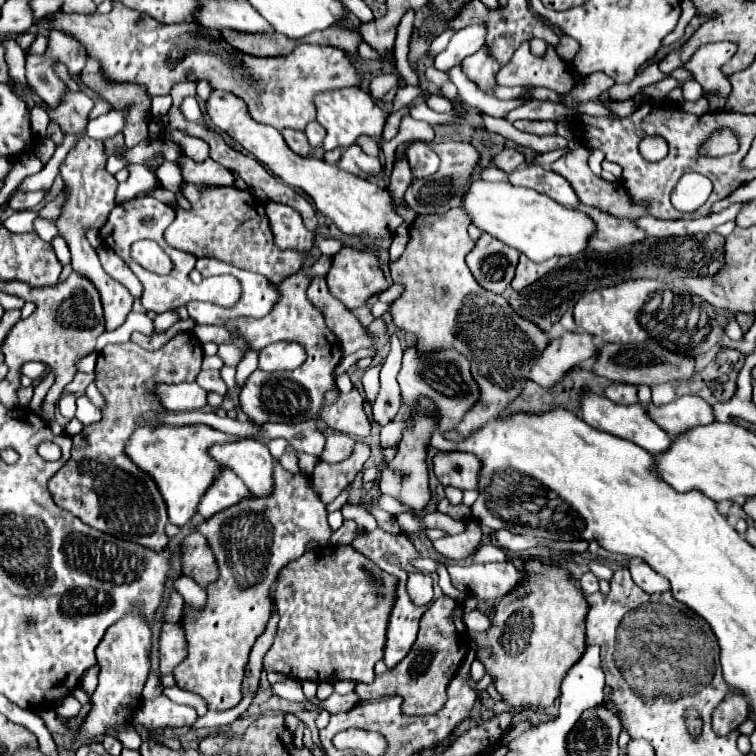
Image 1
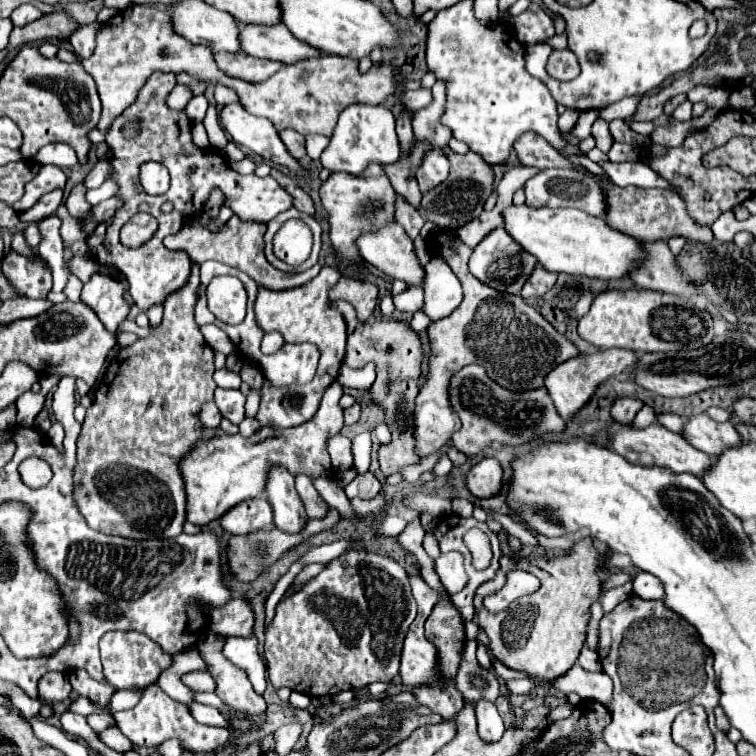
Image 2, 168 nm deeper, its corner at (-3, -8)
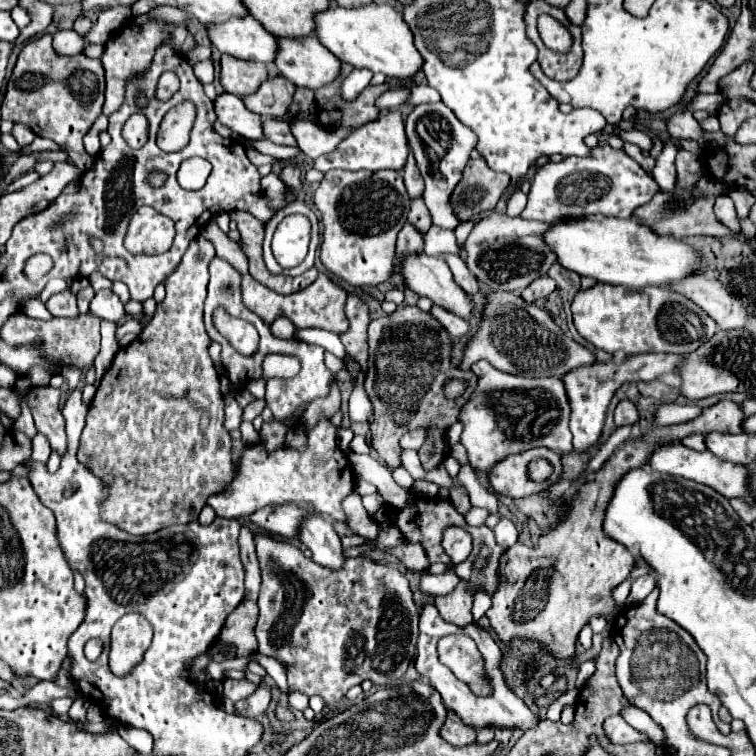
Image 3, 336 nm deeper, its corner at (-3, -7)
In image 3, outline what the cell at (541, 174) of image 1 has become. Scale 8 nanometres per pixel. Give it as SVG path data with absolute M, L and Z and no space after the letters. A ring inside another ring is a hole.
M610 145L596 147L586 159L566 157L560 163L550 161L540 167L532 179L528 205L522 211L522 217L546 223L564 217L584 217L592 213L628 219L632 217L632 211L648 203L658 189L660 187L656 185L652 175L644 173L642 167L632 161L622 149L616 151Z

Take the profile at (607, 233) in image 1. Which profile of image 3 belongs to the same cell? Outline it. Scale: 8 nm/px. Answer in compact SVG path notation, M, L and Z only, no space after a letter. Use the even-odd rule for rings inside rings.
M684 277L670 287L702 307L722 329L738 329L748 317L742 303L716 277Z

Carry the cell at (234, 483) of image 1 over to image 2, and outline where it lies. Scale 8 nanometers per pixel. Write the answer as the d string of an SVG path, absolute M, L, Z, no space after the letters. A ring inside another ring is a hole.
M266 496L252 498L250 502L242 502L242 506L234 506L234 510L228 510L220 524L224 530L232 534L252 534L264 528L274 526L274 514L270 500Z

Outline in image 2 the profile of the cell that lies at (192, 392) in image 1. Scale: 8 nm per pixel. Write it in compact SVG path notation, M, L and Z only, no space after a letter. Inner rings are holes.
M206 402L206 406L202 406L202 422L208 428L218 428L222 420L222 414L218 410L218 406L214 402Z

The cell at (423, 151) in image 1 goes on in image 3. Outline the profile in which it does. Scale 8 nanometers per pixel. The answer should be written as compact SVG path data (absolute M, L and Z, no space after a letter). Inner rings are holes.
M442 101L432 105L416 105L414 111L406 119L406 137L414 151L418 169L424 177L424 203L430 209L432 225L440 229L454 229L458 225L458 219L454 217L448 199L452 189L462 177L462 169L466 161L470 159L470 151L476 145L474 133L464 127L450 107L446 107Z

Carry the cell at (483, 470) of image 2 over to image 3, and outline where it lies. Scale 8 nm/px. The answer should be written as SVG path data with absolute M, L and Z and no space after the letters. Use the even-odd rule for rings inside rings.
M540 447L540 449L530 449L524 453L518 453L514 457L506 457L506 461L498 461L498 465L494 465L494 469L490 469L488 481L494 489L494 493L518 499L518 497L528 497L532 493L538 493L538 491L546 489L548 485L556 483L560 477L560 469L562 469L560 457L556 453L552 453L550 449ZM540 457L548 459L550 465L554 467L552 477L546 479L544 483L536 483L526 475L528 465Z

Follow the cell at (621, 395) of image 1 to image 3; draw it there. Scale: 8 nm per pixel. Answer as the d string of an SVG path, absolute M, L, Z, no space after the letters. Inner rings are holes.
M624 399L616 405L616 411L614 411L614 423L616 425L634 425L638 423L638 409L632 401Z

